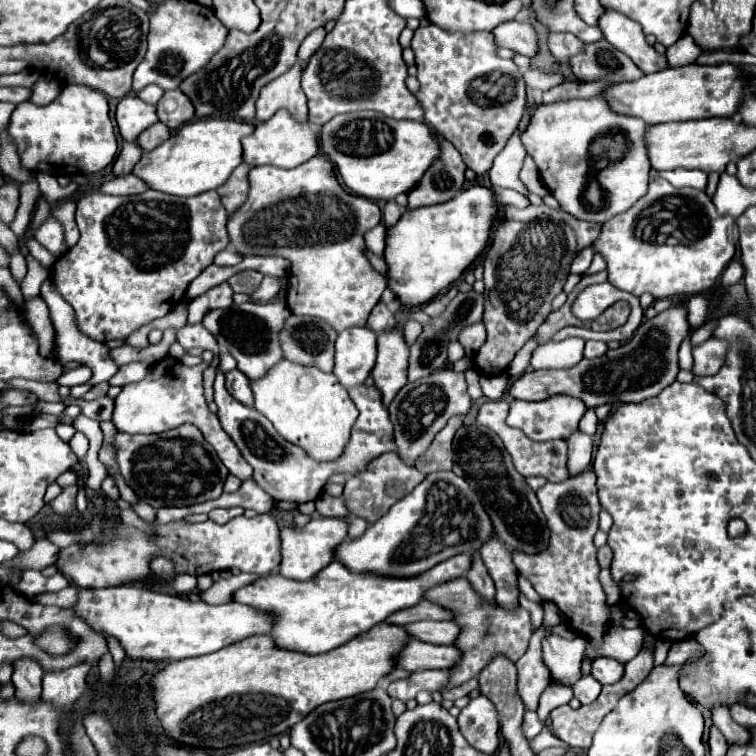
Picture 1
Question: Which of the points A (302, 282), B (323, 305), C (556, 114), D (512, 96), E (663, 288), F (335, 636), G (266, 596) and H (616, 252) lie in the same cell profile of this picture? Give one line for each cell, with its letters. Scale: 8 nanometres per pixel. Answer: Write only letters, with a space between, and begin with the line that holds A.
A B
C
D
E H
F G

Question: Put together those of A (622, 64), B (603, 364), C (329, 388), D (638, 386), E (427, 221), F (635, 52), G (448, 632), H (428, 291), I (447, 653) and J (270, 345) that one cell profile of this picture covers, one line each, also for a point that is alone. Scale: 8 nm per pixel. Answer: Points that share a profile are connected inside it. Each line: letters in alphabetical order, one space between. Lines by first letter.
A
B D
C
E H
F
G
I
J

